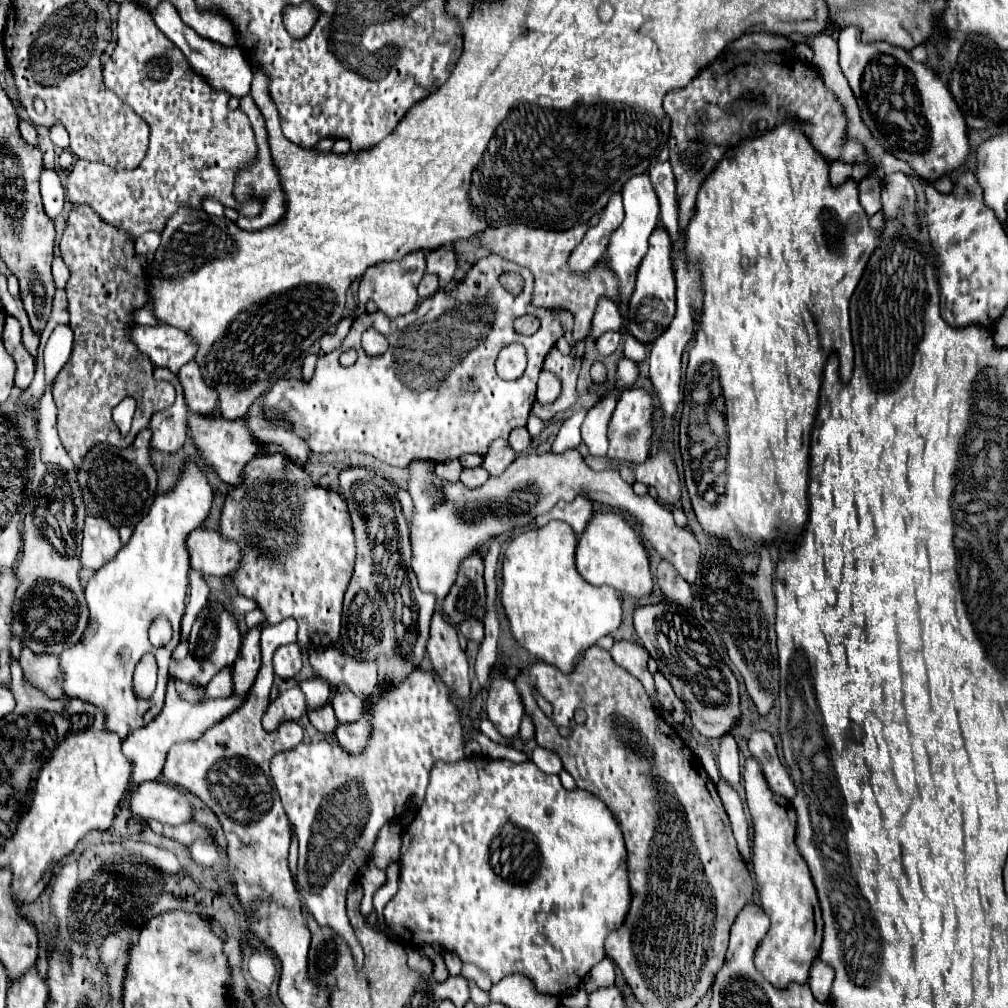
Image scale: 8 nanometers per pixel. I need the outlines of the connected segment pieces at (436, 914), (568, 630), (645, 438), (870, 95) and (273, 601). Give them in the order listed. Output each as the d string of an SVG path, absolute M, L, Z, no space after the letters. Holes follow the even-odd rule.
M484 758L480 760L480 770L476 760L458 760L452 764L436 762L432 766L426 800L418 808L412 824L402 836L402 854L400 854L400 880L398 880L398 892L396 896L386 904L384 918L388 926L406 926L410 928L412 942L416 946L420 944L436 944L448 952L456 952L462 962L474 962L478 968L486 970L492 978L492 982L500 982L504 976L510 974L524 974L530 980L534 980L536 988L544 994L562 996L566 992L572 992L572 988L578 988L580 982L586 978L586 974L604 960L604 938L622 926L626 912L630 906L630 886L628 886L628 874L626 874L626 848L622 830L614 818L614 814L608 810L608 806L596 798L590 792L584 790L566 790L560 784L560 778L554 774L542 772L532 760L526 760L522 764L510 762L510 760L492 760Z
M552 520L544 528L522 532L514 538L504 552L502 568L502 606L510 620L510 628L520 646L532 656L548 662L564 672L572 672L584 652L594 646L602 636L612 634L622 624L620 592L610 586L592 586L576 570L576 544L578 538L566 522Z
M632 388L632 390L624 390L622 398L612 414L610 426L608 426L608 454L606 458L618 466L618 462L628 462L628 466L618 466L616 470L620 472L620 476L628 482L634 484L636 476L632 470L632 464L640 464L648 458L648 450L650 450L650 438L652 438L652 414L654 414L654 398L648 390L644 388Z
M846 26L840 30L840 38L837 41L840 46L840 66L842 72L856 96L860 114L864 124L870 128L872 136L882 142L884 148L888 148L896 158L906 160L920 178L924 180L938 180L942 174L956 170L964 166L970 146L968 146L968 130L964 124L964 118L948 90L948 84L924 62L916 62L910 52L886 44L886 42L868 42L864 44L860 40L860 26Z
M260 454L246 466L242 482L228 494L220 532L222 536L238 542L242 550L242 566L232 578L238 592L256 600L260 610L264 610L268 620L266 624L262 624L262 628L268 624L278 624L284 618L294 618L298 622L298 646L302 650L314 646L332 646L340 638L342 598L350 584L356 562L354 528L348 514L348 504L344 502L340 492L314 486L310 476L284 454ZM268 534L276 536L278 550L260 548L262 540L266 540Z

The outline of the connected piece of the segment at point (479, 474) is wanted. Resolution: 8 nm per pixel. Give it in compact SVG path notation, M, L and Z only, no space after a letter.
M482 466L478 468L462 468L462 474L460 474L460 480L466 484L466 486L480 486L484 480L488 478L486 470Z

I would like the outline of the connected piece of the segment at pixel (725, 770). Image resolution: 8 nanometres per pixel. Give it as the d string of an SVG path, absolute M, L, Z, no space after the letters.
M726 734L720 738L720 750L718 750L718 768L726 782L736 786L740 782L740 758L738 758L738 746L732 734Z

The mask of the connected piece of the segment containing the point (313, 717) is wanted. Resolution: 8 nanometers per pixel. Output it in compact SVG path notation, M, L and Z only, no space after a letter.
M324 704L322 710L308 710L308 718L310 718L312 726L318 732L326 734L326 736L332 734L334 728L336 728L336 724L338 724L338 720L334 716L334 710L332 710L332 704Z

